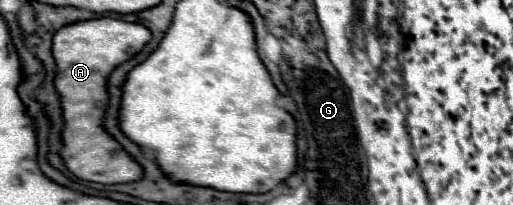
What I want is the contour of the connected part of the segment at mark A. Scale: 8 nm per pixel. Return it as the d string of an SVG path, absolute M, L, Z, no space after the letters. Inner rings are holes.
M101 17L91 21L79 21L73 25L61 27L53 37L53 57L57 63L57 77L55 87L63 97L63 115L65 115L65 129L63 129L63 149L61 155L65 159L65 165L71 173L75 173L81 179L93 181L93 183L129 183L143 177L143 167L137 163L135 157L131 157L119 141L105 131L103 119L105 111L109 107L109 93L107 93L107 79L111 71L131 59L135 53L139 53L147 43L151 41L151 31L141 23L127 23L121 19Z

